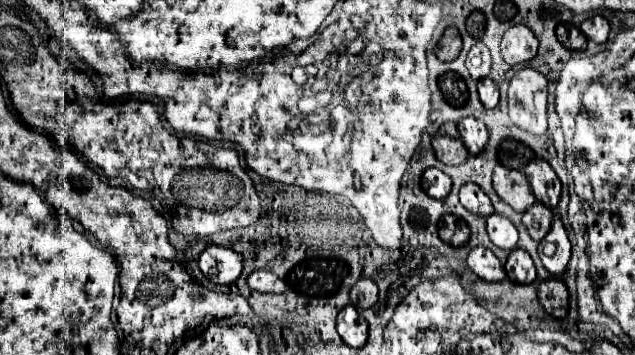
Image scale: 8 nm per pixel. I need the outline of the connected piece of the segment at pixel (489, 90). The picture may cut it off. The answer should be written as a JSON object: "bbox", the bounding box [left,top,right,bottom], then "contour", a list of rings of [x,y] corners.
{"bbox":[477,78,499,108],"contour":[[[491,78],[479,80],[477,88],[479,88],[479,98],[485,108],[495,108],[499,104],[499,88]]]}

